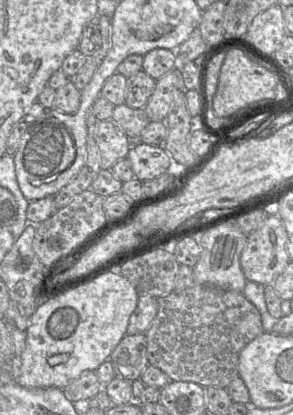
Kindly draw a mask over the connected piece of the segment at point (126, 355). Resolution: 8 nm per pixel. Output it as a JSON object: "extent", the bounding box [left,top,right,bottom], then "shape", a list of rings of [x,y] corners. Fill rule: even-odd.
{"extent":[109,334,149,381],"shape":[[[126,334],[111,353],[109,360],[114,366],[115,376],[128,381],[140,379],[149,365],[146,335]]]}

